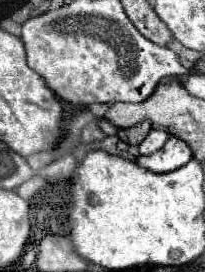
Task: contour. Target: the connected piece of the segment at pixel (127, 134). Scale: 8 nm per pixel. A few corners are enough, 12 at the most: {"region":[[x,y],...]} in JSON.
{"region":[[141,122],[133,128],[119,130],[119,138],[127,144],[141,144],[151,122]]}

